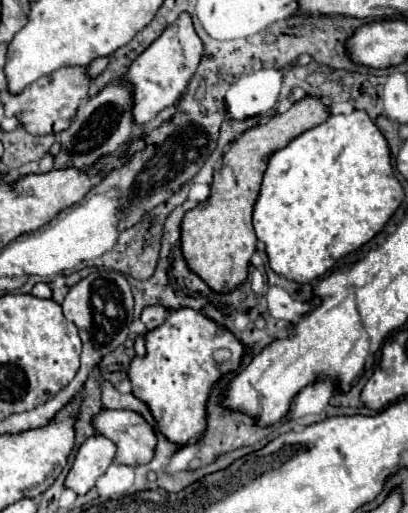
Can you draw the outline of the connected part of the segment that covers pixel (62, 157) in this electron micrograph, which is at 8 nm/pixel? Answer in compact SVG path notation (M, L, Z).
M117 82L109 84L103 92L99 92L91 100L83 100L77 114L71 120L71 126L59 134L61 152L55 156L55 170L63 168L77 168L77 170L89 170L97 164L99 158L113 154L119 150L131 132L133 116L131 116L131 88Z

